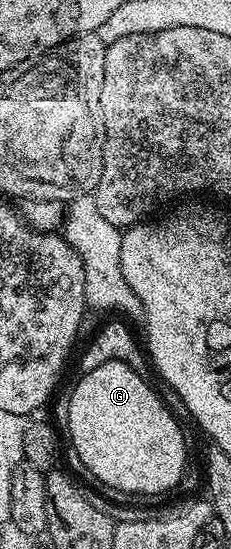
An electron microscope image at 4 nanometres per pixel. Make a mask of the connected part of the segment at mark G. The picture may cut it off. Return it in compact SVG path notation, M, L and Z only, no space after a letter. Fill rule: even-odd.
M106 360L98 366L89 366L86 374L73 386L73 391L69 394L69 438L73 441L73 450L77 453L77 458L102 482L105 486L110 486L113 490L122 490L125 494L165 494L172 486L177 486L181 482L181 477L185 474L185 434L181 431L181 426L177 423L177 418L165 407L165 402L145 383L145 378L137 370L132 370L125 360Z

